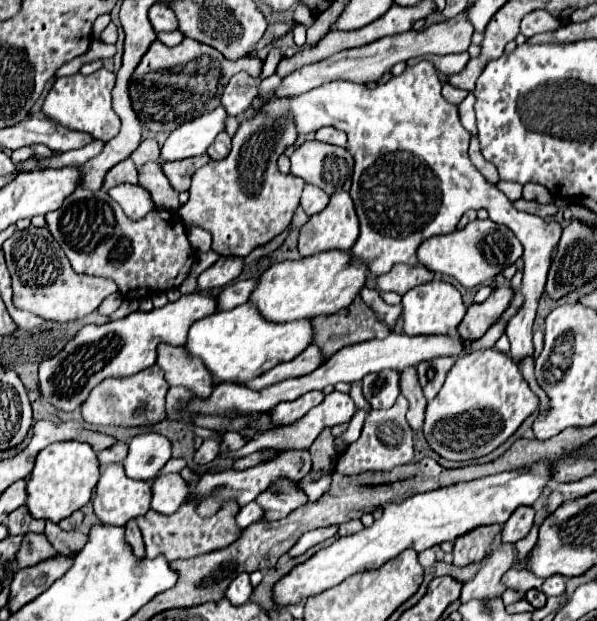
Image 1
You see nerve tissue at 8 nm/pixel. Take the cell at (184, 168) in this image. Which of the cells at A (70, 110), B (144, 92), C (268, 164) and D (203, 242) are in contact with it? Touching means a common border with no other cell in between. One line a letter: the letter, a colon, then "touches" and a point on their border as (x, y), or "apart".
A: apart
B: apart
C: touches (195, 171)
D: apart

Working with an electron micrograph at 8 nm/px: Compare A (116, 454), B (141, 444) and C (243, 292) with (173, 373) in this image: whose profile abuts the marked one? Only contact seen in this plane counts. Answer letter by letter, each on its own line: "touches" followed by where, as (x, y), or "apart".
A: apart
B: apart
C: apart

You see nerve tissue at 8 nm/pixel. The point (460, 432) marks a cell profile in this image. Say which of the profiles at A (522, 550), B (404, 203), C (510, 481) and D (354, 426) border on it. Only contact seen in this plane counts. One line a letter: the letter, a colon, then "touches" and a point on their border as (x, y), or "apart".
A: apart
B: touches (513, 358)
C: apart
D: apart

